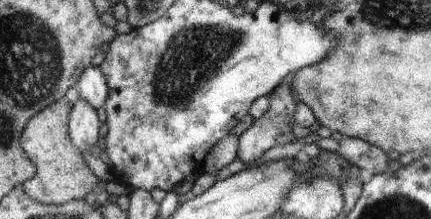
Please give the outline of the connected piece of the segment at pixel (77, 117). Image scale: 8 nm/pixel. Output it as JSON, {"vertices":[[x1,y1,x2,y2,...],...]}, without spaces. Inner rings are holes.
{"vertices":[[80,98,71,116,71,141,84,154,89,153,99,143,99,129,97,111]]}

